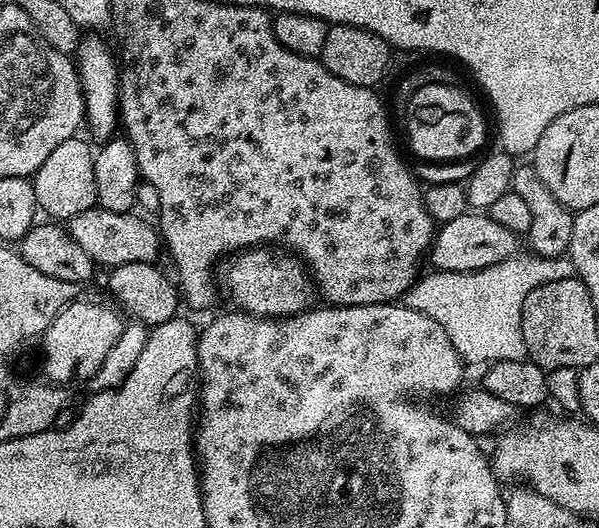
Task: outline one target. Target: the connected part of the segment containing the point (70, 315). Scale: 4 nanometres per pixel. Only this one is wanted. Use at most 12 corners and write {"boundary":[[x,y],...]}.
{"boundary":[[72,293],[42,335],[45,378],[92,376],[122,335],[109,294]]}

